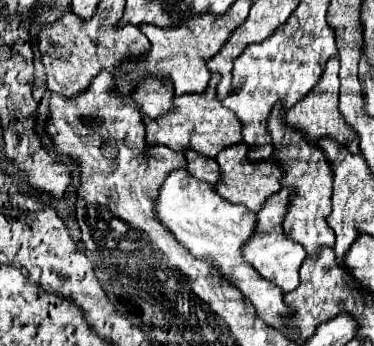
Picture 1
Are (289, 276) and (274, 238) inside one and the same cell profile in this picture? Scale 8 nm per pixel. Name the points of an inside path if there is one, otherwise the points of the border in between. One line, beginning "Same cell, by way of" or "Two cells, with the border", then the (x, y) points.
Same cell, by way of (270, 259)

